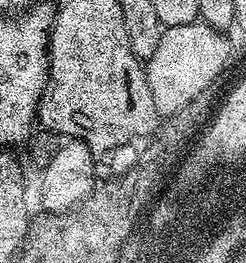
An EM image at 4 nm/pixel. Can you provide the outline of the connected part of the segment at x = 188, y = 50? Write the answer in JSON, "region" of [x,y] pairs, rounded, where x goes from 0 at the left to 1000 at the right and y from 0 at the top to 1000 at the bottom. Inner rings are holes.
{"region":[[[825,84],[667,106],[610,224],[593,232],[602,308],[650,407],[679,418],[732,411],[764,369],[797,361],[846,304],[874,289],[894,247],[935,213],[927,152],[907,118]]]}

